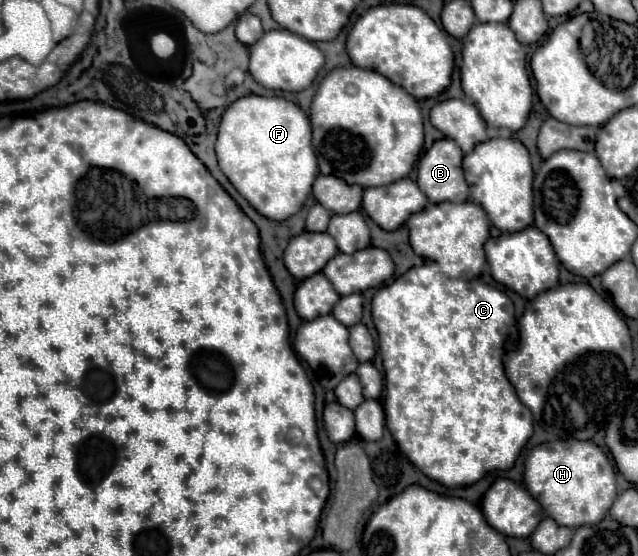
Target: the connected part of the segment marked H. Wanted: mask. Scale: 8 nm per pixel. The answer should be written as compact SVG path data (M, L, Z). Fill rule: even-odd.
M578 439L557 440L534 447L524 465L524 487L538 499L546 515L566 527L598 523L616 499L616 473L598 445Z

